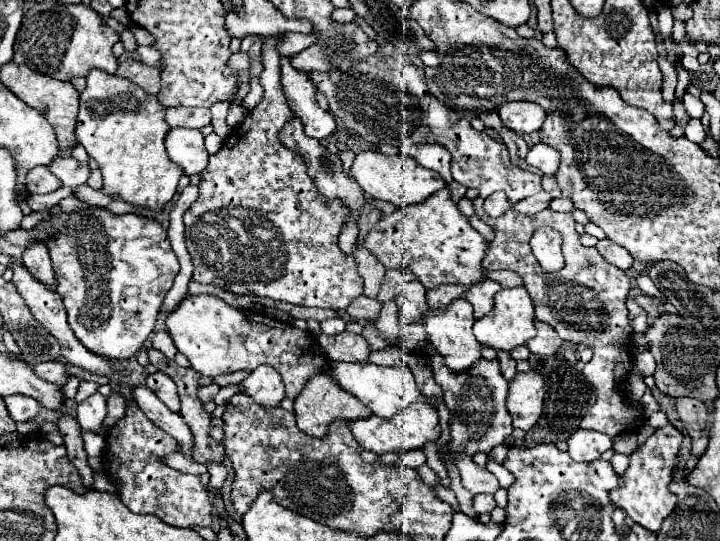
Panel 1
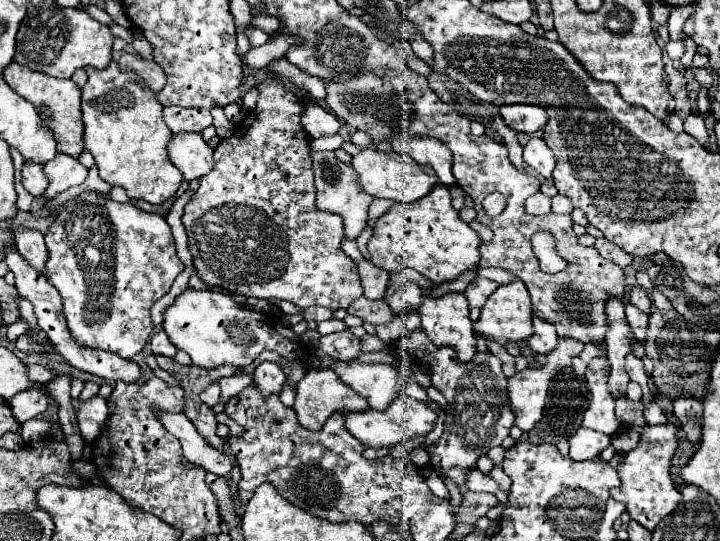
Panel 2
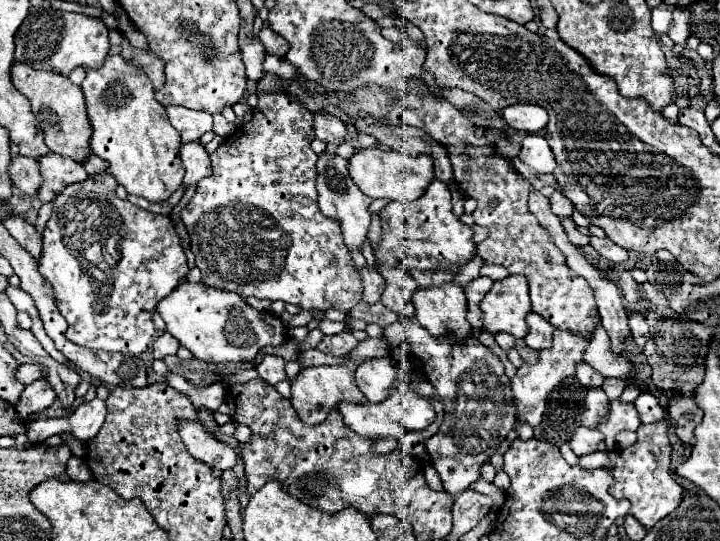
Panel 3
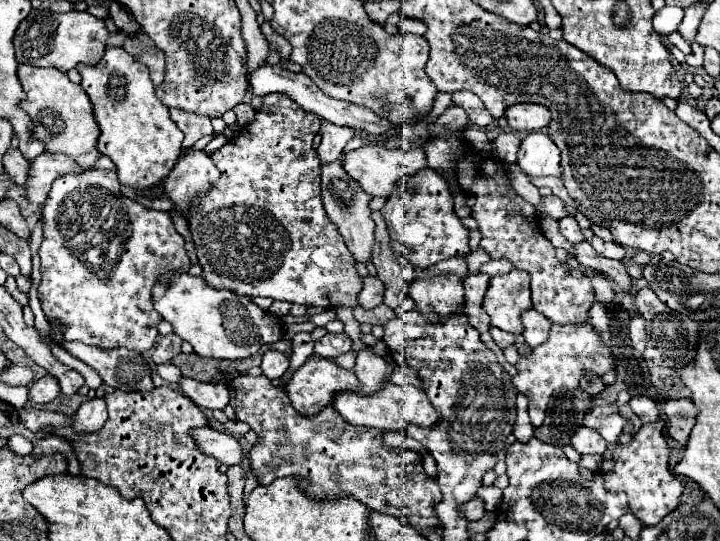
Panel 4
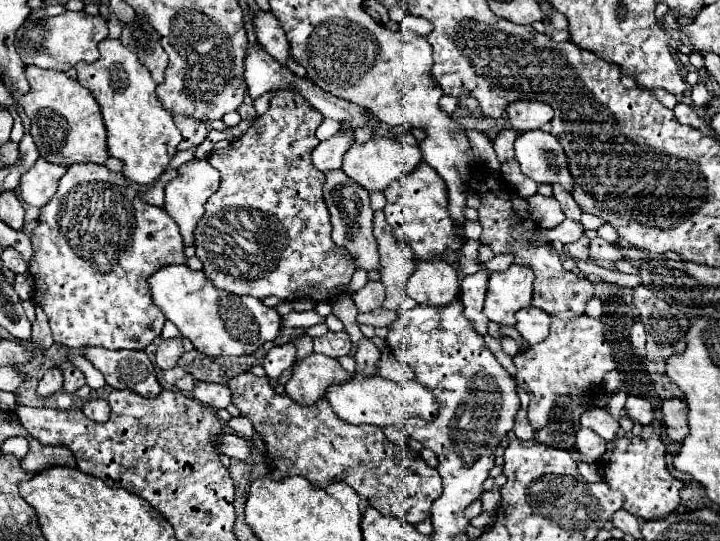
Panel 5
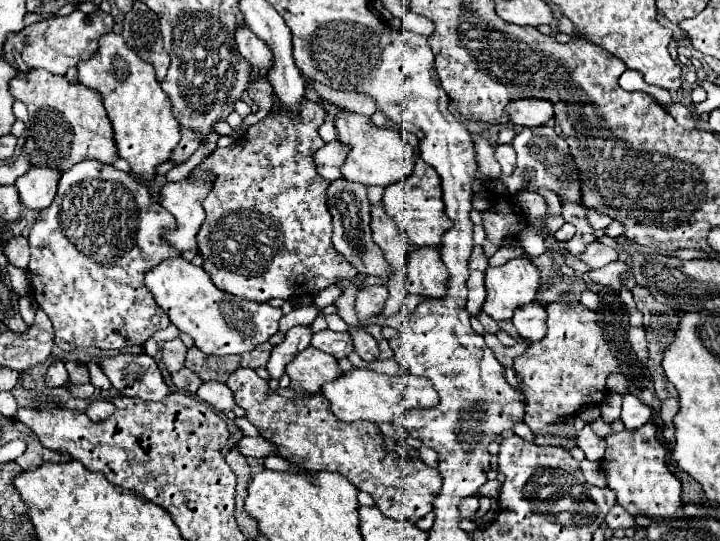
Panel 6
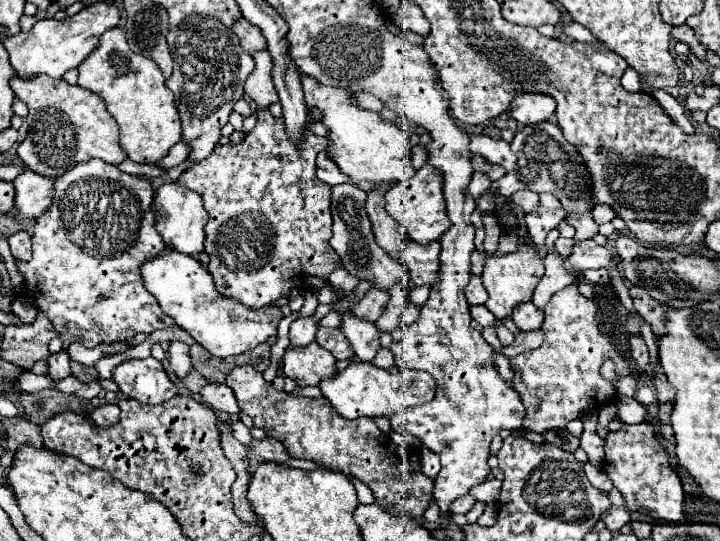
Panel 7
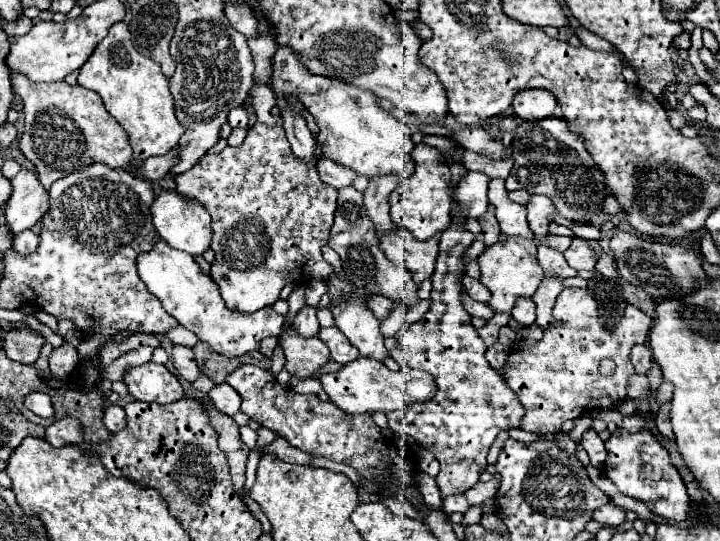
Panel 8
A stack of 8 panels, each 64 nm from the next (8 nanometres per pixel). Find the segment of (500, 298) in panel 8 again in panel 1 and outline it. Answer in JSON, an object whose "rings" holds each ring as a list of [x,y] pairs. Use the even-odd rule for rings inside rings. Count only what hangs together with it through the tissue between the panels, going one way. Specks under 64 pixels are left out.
{"rings":[[[522,286],[506,288],[496,294],[496,302],[494,302],[494,308],[490,310],[490,314],[486,314],[484,318],[474,322],[474,336],[482,346],[512,352],[514,348],[524,346],[530,338],[536,336],[534,320],[536,320],[534,306],[532,306],[532,300],[530,300],[526,288],[522,288]]]}

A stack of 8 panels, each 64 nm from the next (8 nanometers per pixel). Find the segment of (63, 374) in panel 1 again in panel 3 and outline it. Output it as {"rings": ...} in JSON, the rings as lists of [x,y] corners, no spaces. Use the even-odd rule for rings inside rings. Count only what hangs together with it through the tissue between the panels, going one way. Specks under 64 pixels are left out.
{"rings":[[[20,364],[18,372],[16,372],[16,378],[22,382],[22,384],[32,384],[36,380],[42,380],[44,378],[44,372],[38,364]]]}

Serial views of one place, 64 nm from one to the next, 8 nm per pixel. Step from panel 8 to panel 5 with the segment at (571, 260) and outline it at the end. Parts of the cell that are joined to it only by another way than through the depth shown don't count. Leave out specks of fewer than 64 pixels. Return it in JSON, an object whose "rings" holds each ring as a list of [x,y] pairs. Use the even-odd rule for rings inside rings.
{"rings":[[[602,238],[590,240],[590,256],[598,258],[598,260],[614,260],[614,262],[624,258],[616,244],[610,244],[610,242],[602,240]]]}

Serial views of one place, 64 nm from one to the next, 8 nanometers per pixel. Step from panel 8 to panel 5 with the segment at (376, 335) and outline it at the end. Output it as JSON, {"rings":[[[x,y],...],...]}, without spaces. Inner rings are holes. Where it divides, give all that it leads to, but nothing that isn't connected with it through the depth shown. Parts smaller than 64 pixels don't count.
{"rings":[[[368,338],[360,340],[354,358],[356,358],[356,374],[360,374],[360,376],[376,376],[378,374],[380,350]]]}

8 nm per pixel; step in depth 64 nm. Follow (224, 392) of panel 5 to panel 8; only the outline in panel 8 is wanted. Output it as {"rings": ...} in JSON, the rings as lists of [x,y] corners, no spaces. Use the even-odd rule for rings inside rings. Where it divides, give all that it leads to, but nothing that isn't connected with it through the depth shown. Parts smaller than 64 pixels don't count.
{"rings":[[[226,382],[220,384],[220,386],[214,386],[208,392],[208,398],[214,404],[214,408],[220,410],[222,414],[232,416],[232,414],[236,414],[240,410],[240,396],[238,396],[238,392],[232,386],[228,386]]]}

